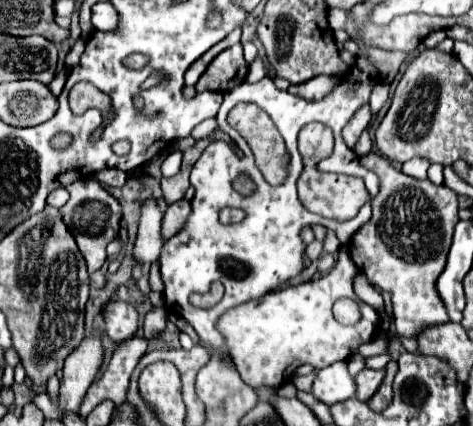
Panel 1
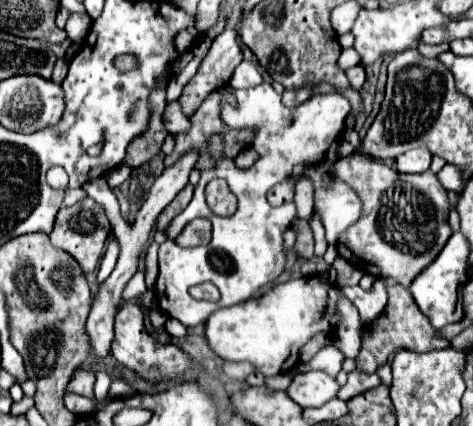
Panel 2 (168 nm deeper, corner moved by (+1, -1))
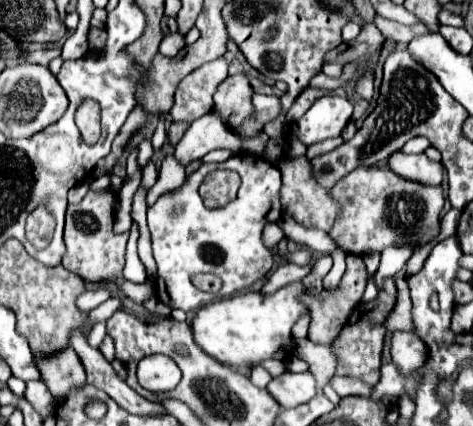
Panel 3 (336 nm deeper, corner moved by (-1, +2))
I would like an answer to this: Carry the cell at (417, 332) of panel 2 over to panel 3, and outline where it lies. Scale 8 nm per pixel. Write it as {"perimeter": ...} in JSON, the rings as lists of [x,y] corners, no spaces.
{"perimeter":[[[384,278],[382,292],[378,292],[378,296],[374,300],[356,304],[348,322],[342,326],[336,340],[330,344],[330,348],[338,360],[336,376],[352,376],[352,378],[358,378],[370,386],[374,386],[380,380],[380,352],[382,352],[382,342],[384,342],[384,332],[386,332],[382,322],[390,314],[394,302],[396,302],[394,280]]]}

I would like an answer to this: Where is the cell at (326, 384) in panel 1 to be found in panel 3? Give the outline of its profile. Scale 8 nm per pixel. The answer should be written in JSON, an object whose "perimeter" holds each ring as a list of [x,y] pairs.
{"perimeter":[[[284,372],[282,376],[272,378],[266,390],[272,394],[274,400],[278,400],[282,408],[296,408],[316,396],[316,380],[310,372]]]}

